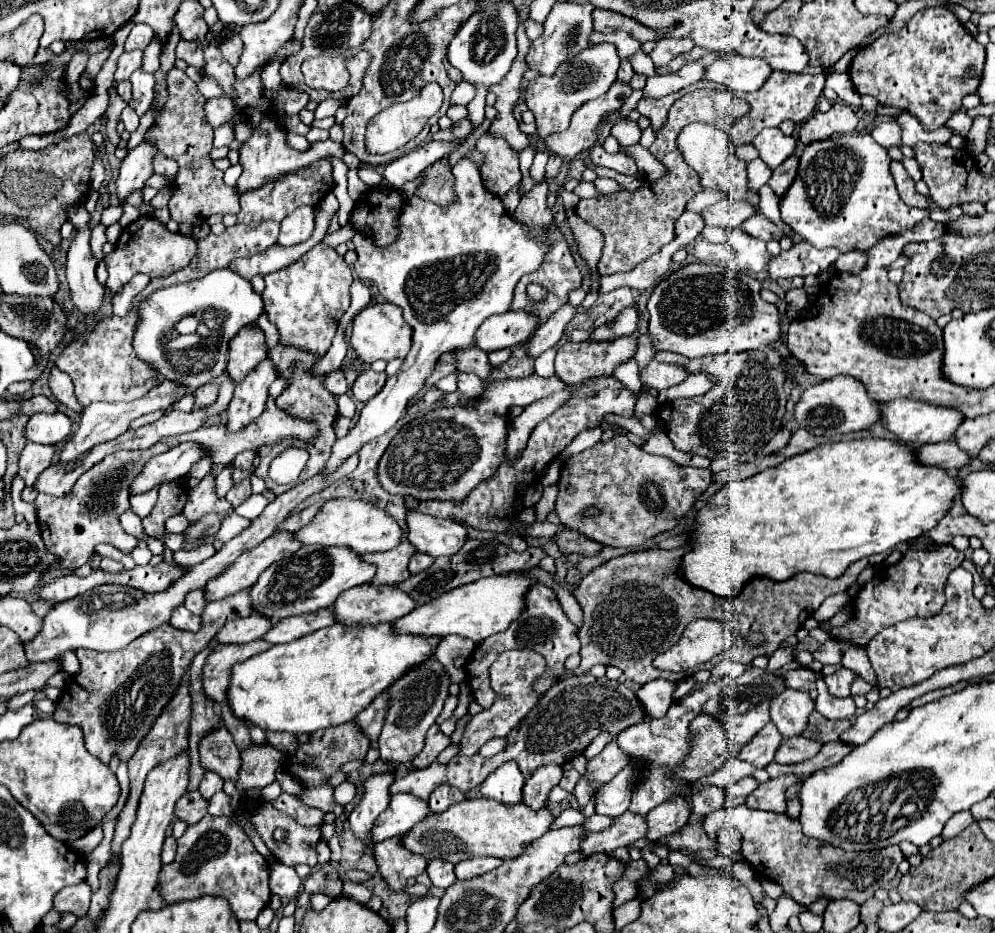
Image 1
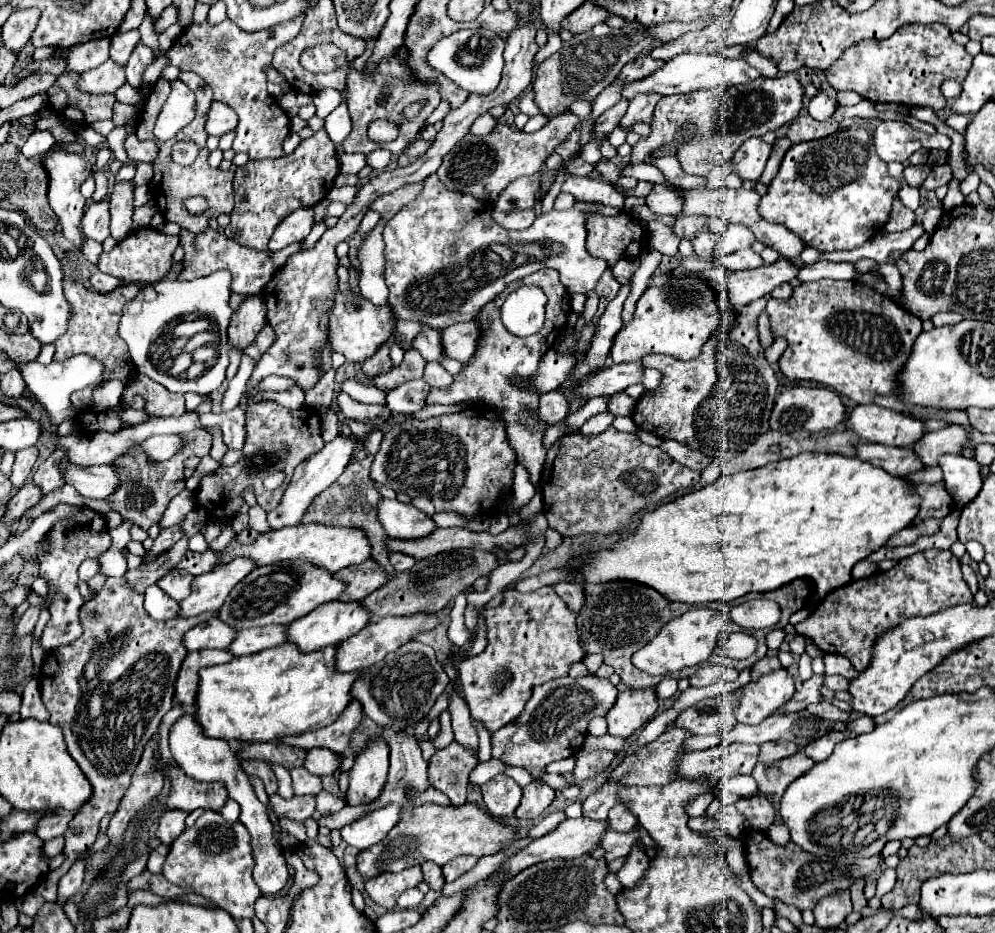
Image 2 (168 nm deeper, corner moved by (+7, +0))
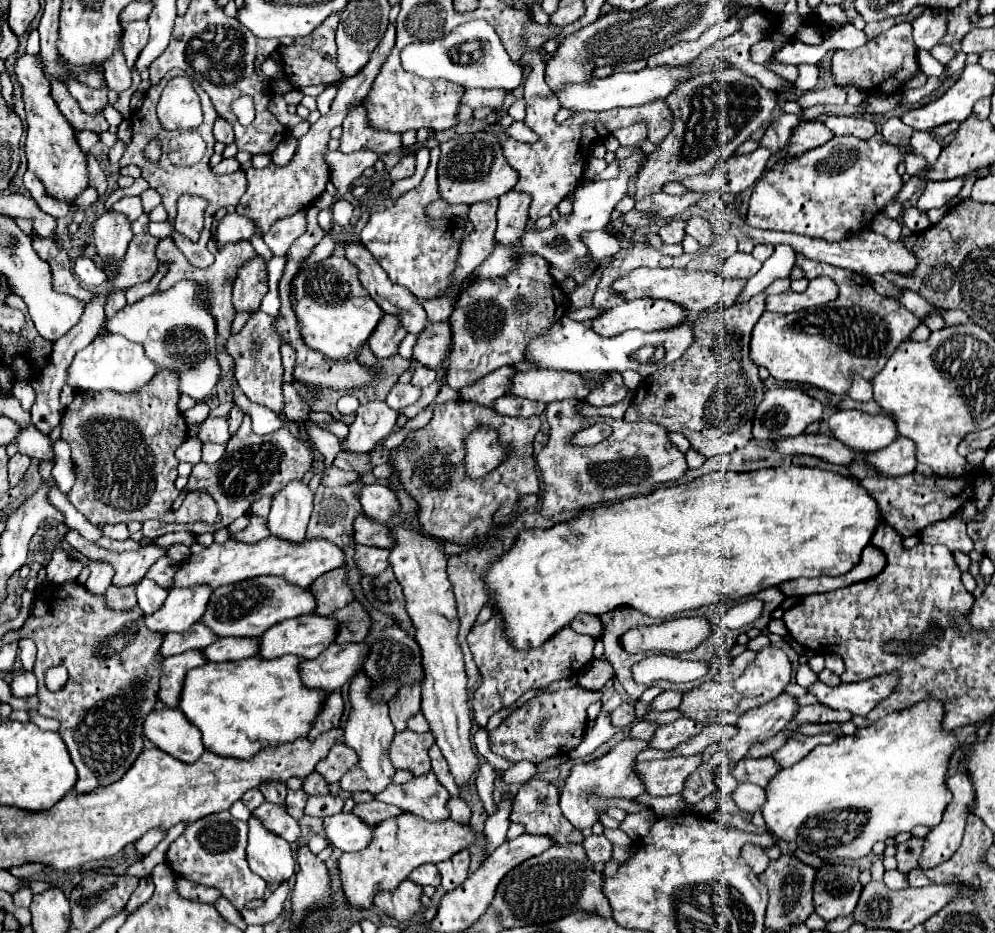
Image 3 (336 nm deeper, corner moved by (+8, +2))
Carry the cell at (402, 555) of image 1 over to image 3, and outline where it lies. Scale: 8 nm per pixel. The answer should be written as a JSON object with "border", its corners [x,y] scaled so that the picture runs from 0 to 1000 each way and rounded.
{"border":[[[338,609],[330,615],[324,615],[322,620],[318,620],[318,624],[314,624],[312,632],[320,643],[318,658],[326,660],[332,660],[334,656],[350,650],[356,643],[356,632],[350,626],[346,609]]]}

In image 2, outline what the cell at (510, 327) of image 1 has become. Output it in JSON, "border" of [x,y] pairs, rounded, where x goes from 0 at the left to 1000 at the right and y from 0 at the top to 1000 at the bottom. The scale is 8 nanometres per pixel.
{"border":[[[463,345],[443,354],[443,371],[447,373],[447,382],[461,388],[469,388],[475,382],[479,364],[481,364],[479,345]]]}

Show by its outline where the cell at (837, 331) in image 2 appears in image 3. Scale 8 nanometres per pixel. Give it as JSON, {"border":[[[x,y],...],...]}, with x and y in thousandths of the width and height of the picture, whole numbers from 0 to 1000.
{"border":[[[802,274],[802,285],[812,294],[812,298],[822,298],[822,296],[834,296],[840,307],[842,307],[842,319],[834,326],[816,330],[816,332],[806,332],[798,337],[782,337],[782,334],[768,334],[764,343],[760,345],[756,354],[756,367],[754,367],[754,379],[762,392],[772,394],[772,399],[786,409],[806,409],[806,412],[816,412],[826,418],[832,418],[842,424],[850,424],[858,403],[866,403],[868,407],[876,409],[876,405],[886,397],[888,388],[892,388],[894,379],[915,362],[919,352],[925,347],[925,341],[907,330],[898,319],[888,319],[884,317],[878,309],[876,302],[860,292],[822,281],[822,279],[812,279]]]}

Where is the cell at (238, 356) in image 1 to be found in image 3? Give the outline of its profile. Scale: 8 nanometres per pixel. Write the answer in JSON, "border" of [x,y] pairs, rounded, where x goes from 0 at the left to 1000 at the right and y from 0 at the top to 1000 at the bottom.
{"border":[[[257,274],[253,281],[247,281],[241,287],[241,294],[235,304],[233,326],[239,337],[241,334],[255,337],[255,334],[259,334],[261,324],[267,317],[267,313],[269,313],[267,281],[261,274]]]}

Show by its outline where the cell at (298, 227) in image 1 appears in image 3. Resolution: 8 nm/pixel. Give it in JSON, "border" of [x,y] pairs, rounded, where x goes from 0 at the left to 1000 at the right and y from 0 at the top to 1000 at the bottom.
{"border":[[[302,225],[273,242],[269,251],[265,251],[267,264],[273,268],[275,274],[285,274],[293,259],[308,249],[308,225]]]}

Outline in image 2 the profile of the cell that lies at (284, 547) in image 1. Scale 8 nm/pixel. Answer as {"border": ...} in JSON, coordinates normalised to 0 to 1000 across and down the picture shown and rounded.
{"border":[[[236,598],[234,605],[218,609],[214,613],[196,617],[192,624],[192,637],[180,645],[178,662],[192,662],[204,656],[218,656],[236,626],[254,611],[254,600]]]}

